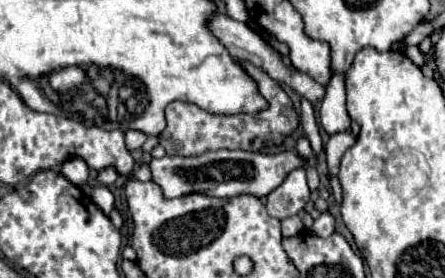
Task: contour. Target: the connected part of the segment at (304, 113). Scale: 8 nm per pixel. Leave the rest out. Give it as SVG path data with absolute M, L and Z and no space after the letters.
M301 99L301 127L309 139L315 155L318 156L323 151L323 143L321 143L321 135L319 135L315 115L313 115L313 105L307 99Z

